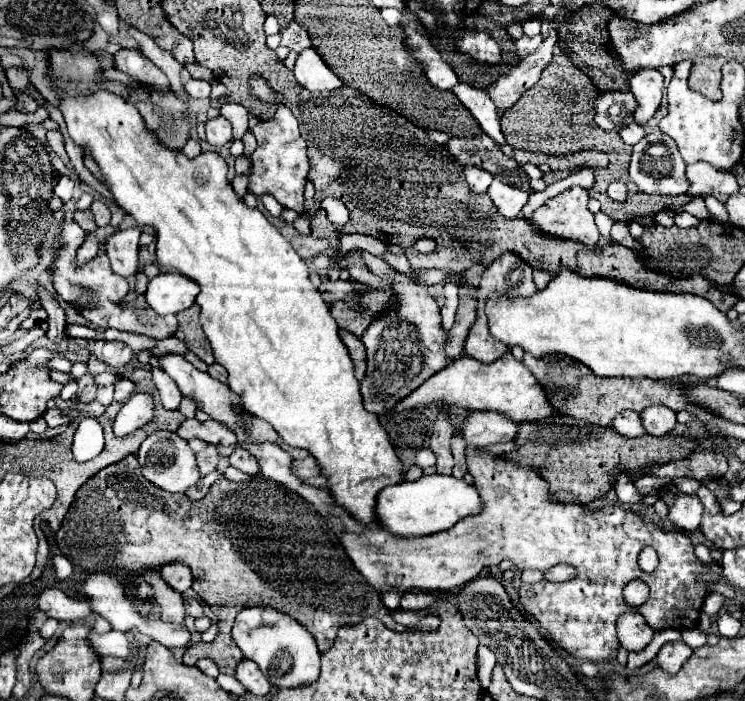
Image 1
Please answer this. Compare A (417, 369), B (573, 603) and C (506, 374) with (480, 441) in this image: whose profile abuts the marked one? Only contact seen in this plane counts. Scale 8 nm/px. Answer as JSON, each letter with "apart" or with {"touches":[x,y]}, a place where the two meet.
{"A":"apart","B":{"touches":[474,447]},"C":{"touches":[498,412]}}

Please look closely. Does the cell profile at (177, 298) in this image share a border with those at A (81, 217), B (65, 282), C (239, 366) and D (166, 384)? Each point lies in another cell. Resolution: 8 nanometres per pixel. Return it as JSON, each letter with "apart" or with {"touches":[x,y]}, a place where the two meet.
{"A":"apart","B":{"touches":[160,315]},"C":{"touches":[185,277]},"D":"apart"}

